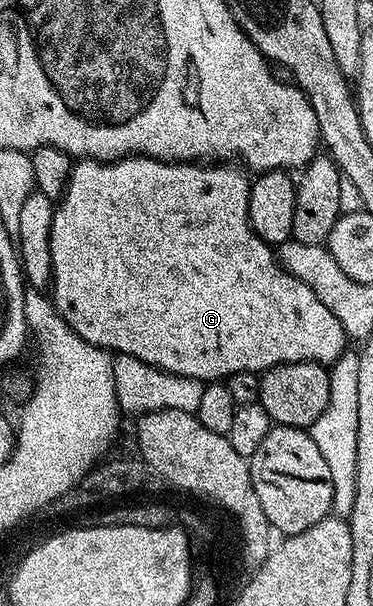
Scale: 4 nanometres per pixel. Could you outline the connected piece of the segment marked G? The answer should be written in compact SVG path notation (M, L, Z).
M128 156L126 158L117 158L113 162L99 162L96 158L85 158L76 161L71 168L71 175L67 181L67 191L63 197L58 199L55 206L55 215L53 216L53 226L49 232L49 256L51 257L51 284L49 287L49 297L55 310L65 320L65 324L69 324L69 328L73 328L73 332L77 332L77 336L81 336L81 340L85 340L94 346L100 346L102 350L114 352L115 354L128 354L135 356L137 359L144 361L145 364L156 366L165 373L175 374L177 377L194 378L196 380L226 380L232 374L237 372L249 372L254 370L262 372L268 370L270 366L279 366L283 362L322 362L324 364L334 364L337 359L348 349L349 339L347 333L341 328L341 320L337 320L337 316L333 316L333 312L329 312L329 308L325 308L325 304L321 304L321 300L317 300L317 296L313 296L313 288L309 288L309 284L305 284L297 276L287 273L287 269L279 263L276 251L265 240L261 240L257 236L257 232L251 226L249 220L249 192L251 191L252 179L248 177L242 169L235 164L196 164L193 162L159 162L156 158L145 158L142 156Z

